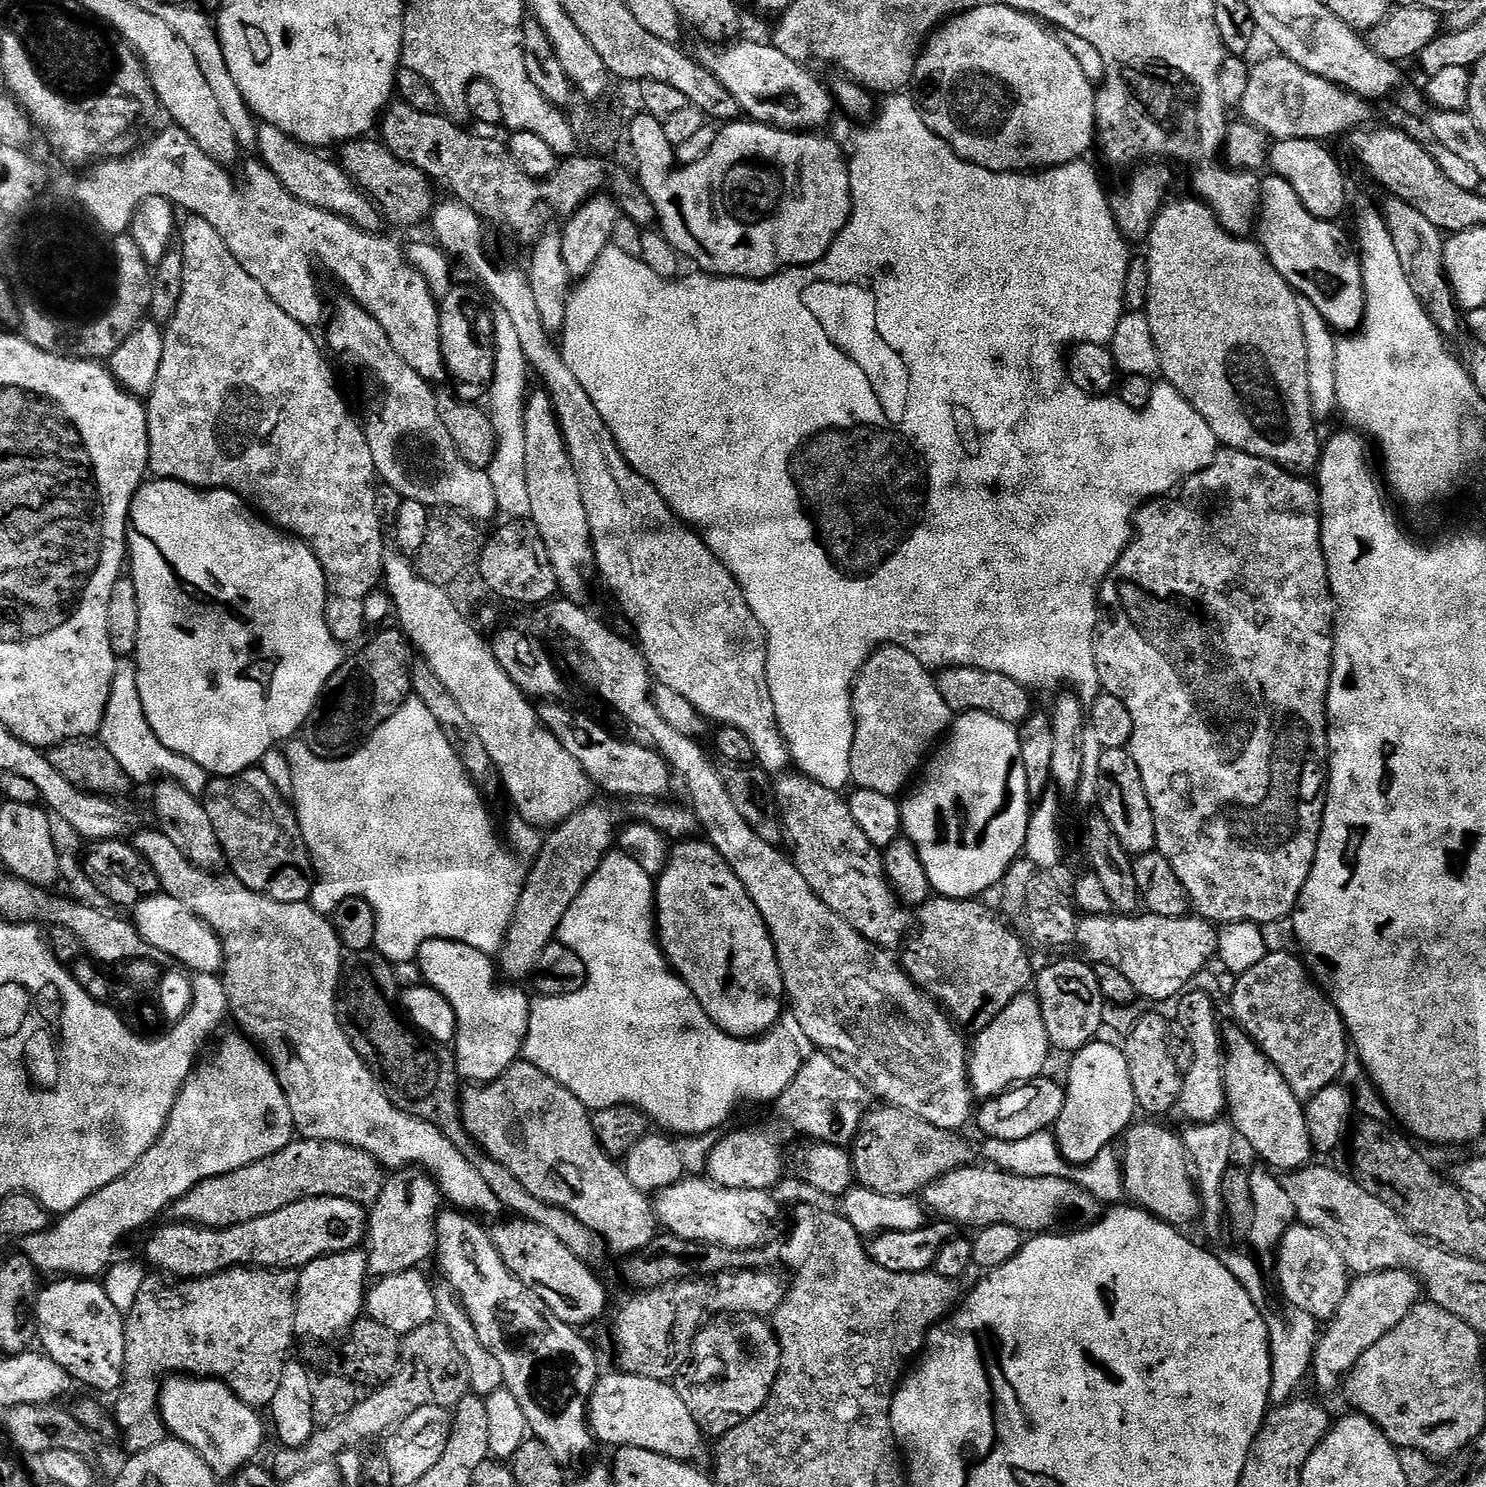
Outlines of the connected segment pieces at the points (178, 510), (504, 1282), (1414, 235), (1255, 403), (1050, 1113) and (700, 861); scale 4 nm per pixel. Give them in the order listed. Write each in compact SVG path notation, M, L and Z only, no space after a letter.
M159 478L149 479L141 484L140 489L137 490L136 496L132 500L132 505L128 511L128 542L126 552L130 557L130 578L134 582L134 590L138 590L138 646L134 653L136 673L138 674L138 694L142 694L142 710L146 710L146 722L150 722L150 730L154 730L154 734L158 738L158 742L162 742L162 746L174 750L174 754L185 756L194 762L198 762L198 766L202 766L205 772L213 777L236 776L239 772L245 772L248 768L257 767L263 761L267 752L271 752L277 746L293 739L303 729L304 723L308 721L308 715L312 713L314 706L319 702L321 696L324 695L324 690L328 687L330 678L339 670L340 665L346 659L345 653L340 653L343 652L342 645L332 637L330 626L326 622L328 583L318 558L303 540L296 539L295 536L277 527L275 523L265 522L259 515L254 514L253 509L235 492L230 492L226 488L201 490L191 488L189 484L180 484L176 480L162 480Z
M444 1210L436 1217L436 1250L435 1263L440 1263L440 1272L448 1279L447 1287L455 1292L464 1307L465 1314L474 1326L480 1345L502 1366L504 1387L518 1398L522 1405L522 1414L526 1414L529 1433L541 1440L554 1454L561 1464L571 1465L571 1460L580 1460L594 1445L592 1429L588 1426L588 1399L596 1389L598 1371L596 1372L596 1354L591 1346L579 1336L573 1325L562 1322L502 1262L498 1250L494 1246L489 1231L475 1224L471 1215L460 1210Z
M1395 198L1389 199L1388 202L1388 205L1383 205L1382 215L1388 223L1390 238L1394 238L1398 258L1402 258L1402 270L1406 270L1410 286L1426 301L1428 313L1436 323L1436 329L1445 338L1452 338L1452 335L1462 328L1462 312L1444 274L1445 233L1406 202Z
M1191 199L1180 200L1177 204L1169 203L1161 208L1156 219L1152 221L1152 229L1148 231L1146 241L1146 247L1148 247L1146 315L1150 322L1150 332L1154 334L1154 346L1158 346L1160 351L1159 375L1167 383L1172 384L1174 390L1178 390L1178 394L1182 394L1182 398L1186 398L1186 402L1190 402L1190 406L1194 406L1194 410L1202 414L1202 418L1206 418L1206 426L1214 430L1217 445L1269 460L1288 472L1307 477L1319 469L1322 439L1320 440L1319 434L1316 433L1316 416L1312 413L1312 372L1308 369L1310 341L1306 338L1306 334L1302 334L1302 314L1298 314L1300 296L1288 285L1286 278L1278 274L1278 270L1270 262L1270 258L1259 243L1248 238L1231 236L1203 200Z
M1037 1078L1027 1084L1009 1088L991 1100L983 1101L974 1116L977 1124L985 1133L987 1139L1001 1139L1002 1142L1018 1142L1019 1139L1029 1138L1039 1131L1049 1131L1062 1114L1065 1085L1056 1080Z
M689 838L671 849L668 864L654 887L660 949L668 959L668 967L690 986L708 1017L729 1036L741 1038L756 1038L777 1027L780 1000L782 1004L785 994L776 947L762 914L758 914L758 906L754 906L750 894L746 894L746 886L738 882L738 874L730 870L726 858L703 839Z

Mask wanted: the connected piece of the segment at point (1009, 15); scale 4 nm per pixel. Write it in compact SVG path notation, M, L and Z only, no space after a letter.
M981 2L978 7L960 16L953 16L951 20L940 25L931 36L928 37L921 53L920 59L916 62L916 74L914 77L915 87L920 87L918 103L920 112L924 116L926 126L942 138L966 162L982 166L991 172L1015 172L1017 174L1028 174L1033 170L1047 170L1058 168L1061 164L1073 164L1074 161L1087 157L1087 152L1094 148L1096 139L1096 94L1097 89L1093 81L1082 74L1082 66L1070 50L1060 41L1055 31L1049 30L1041 21L1027 12L1019 12L1008 7L1007 3L988 4Z

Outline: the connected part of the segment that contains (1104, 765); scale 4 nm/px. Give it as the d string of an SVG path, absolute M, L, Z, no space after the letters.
M1103 749L1097 757L1098 775L1098 812L1114 826L1114 834L1118 834L1118 842L1135 858L1153 851L1156 846L1154 830L1154 814L1150 810L1150 798L1146 798L1146 786L1142 786L1142 774L1138 774L1137 763L1134 762L1127 749Z

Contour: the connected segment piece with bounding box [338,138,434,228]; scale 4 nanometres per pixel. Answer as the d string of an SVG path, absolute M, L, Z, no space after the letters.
M379 139L350 140L339 149L339 152L339 166L352 179L356 187L361 188L375 202L387 223L389 220L400 228L412 228L423 220L425 223L431 217L434 207L432 181L425 172L418 170L413 164L398 159Z

